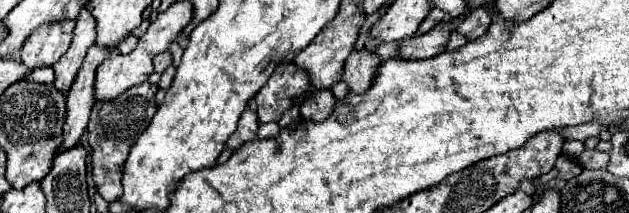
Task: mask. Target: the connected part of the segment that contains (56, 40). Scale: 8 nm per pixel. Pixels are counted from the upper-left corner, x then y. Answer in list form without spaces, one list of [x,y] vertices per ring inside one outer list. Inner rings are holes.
[[[64,20],[54,26],[44,26],[44,30],[36,30],[20,50],[22,62],[32,70],[54,66],[66,54],[72,42],[72,30],[74,20]]]

